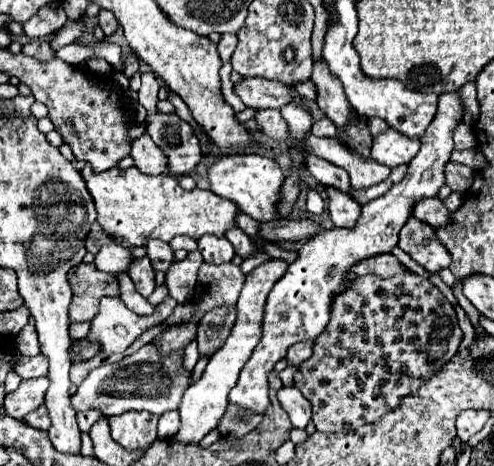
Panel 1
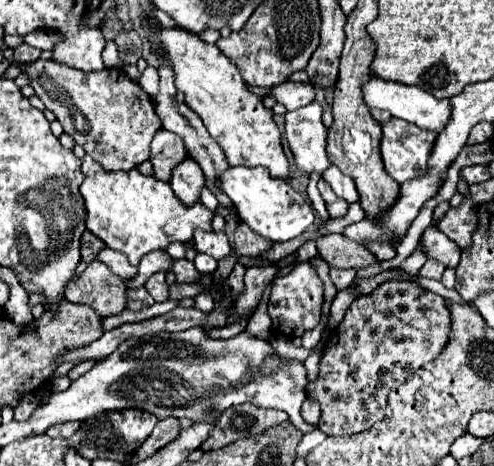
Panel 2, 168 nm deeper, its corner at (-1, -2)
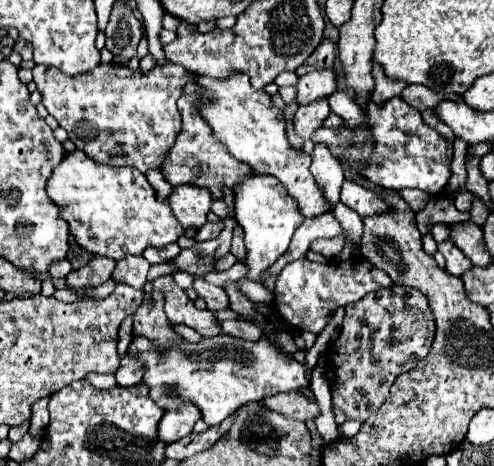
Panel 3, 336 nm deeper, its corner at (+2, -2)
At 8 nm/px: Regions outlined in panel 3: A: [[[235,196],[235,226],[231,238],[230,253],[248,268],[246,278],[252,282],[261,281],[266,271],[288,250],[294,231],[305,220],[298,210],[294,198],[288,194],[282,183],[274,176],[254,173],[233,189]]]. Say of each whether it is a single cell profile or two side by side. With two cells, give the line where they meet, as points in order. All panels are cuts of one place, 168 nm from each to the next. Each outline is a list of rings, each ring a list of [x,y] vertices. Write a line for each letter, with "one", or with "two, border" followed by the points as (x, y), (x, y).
A: two, border (237, 225), (242, 228), (244, 236), (245, 256), (243, 260)

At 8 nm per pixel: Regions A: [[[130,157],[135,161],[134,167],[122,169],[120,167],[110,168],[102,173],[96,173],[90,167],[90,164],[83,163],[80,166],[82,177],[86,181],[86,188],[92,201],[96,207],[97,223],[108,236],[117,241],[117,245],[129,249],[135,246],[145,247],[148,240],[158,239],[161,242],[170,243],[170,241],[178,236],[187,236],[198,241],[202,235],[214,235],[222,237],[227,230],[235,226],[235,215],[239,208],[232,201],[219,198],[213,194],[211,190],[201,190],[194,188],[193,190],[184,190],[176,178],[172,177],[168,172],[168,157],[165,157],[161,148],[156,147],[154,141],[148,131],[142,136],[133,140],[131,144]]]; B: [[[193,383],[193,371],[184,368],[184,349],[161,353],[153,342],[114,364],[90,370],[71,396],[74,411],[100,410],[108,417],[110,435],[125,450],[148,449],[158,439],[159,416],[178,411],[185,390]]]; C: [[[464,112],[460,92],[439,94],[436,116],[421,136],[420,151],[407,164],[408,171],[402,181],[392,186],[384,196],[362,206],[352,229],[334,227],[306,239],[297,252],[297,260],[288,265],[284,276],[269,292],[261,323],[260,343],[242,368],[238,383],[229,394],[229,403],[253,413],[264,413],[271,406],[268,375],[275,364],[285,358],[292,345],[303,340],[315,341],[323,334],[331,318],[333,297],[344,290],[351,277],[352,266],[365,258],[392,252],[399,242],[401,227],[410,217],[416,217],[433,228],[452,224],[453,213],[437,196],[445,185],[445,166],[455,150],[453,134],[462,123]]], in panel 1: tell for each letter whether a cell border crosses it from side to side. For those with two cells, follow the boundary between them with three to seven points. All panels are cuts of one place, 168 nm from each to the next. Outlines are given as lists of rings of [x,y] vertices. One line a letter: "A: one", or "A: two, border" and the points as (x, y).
A: two, border (134, 165), (143, 173), (152, 175), (167, 172)
B: two, border (158, 416), (155, 413), (144, 410), (129, 409), (108, 417)
C: two, border (436, 197), (421, 199), (412, 208), (413, 216)

